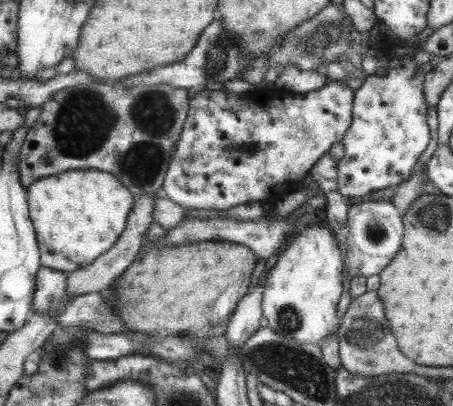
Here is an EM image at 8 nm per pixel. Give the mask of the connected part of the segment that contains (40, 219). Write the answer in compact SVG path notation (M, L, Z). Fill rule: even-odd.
M97 169L70 170L42 178L27 191L41 247L41 264L67 273L86 269L115 247L134 202L131 192L116 175Z

